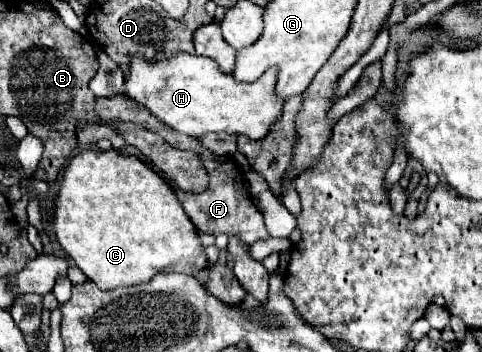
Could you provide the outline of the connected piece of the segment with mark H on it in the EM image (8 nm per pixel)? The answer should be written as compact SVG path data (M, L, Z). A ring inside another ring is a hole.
M179 52L173 58L147 62L131 58L131 72L125 80L125 94L133 96L153 116L173 130L189 136L205 136L209 132L243 134L251 140L261 140L269 134L273 122L283 114L283 98L275 94L277 68L269 68L257 82L245 84L225 74L217 62L205 56Z

